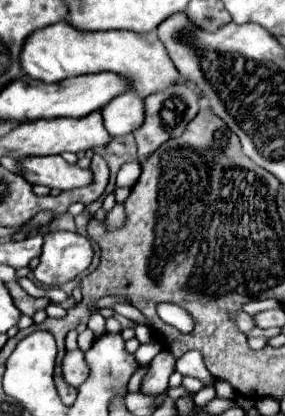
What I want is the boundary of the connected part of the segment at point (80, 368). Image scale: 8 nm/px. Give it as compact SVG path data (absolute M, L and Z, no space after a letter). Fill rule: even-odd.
M80 349L76 351L68 351L64 355L64 361L62 361L62 375L64 375L64 381L72 387L78 387L80 383L86 381L88 377L88 365L84 361L84 353Z

